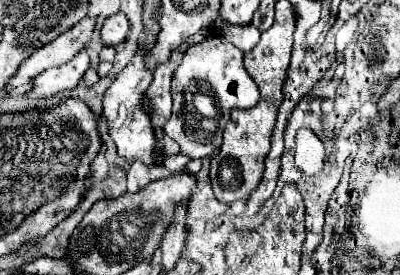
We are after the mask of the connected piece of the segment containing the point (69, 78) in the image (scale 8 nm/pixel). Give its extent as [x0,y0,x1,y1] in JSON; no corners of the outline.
[31,51,90,97]

